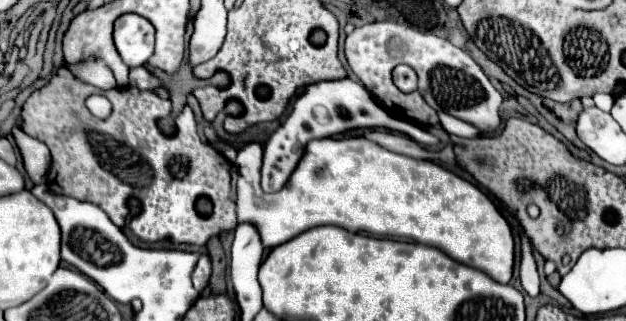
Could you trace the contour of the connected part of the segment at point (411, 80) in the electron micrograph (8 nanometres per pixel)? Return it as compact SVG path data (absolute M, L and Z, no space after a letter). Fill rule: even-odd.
M397 65L393 69L393 83L403 93L411 93L411 91L417 89L417 73L409 65Z

